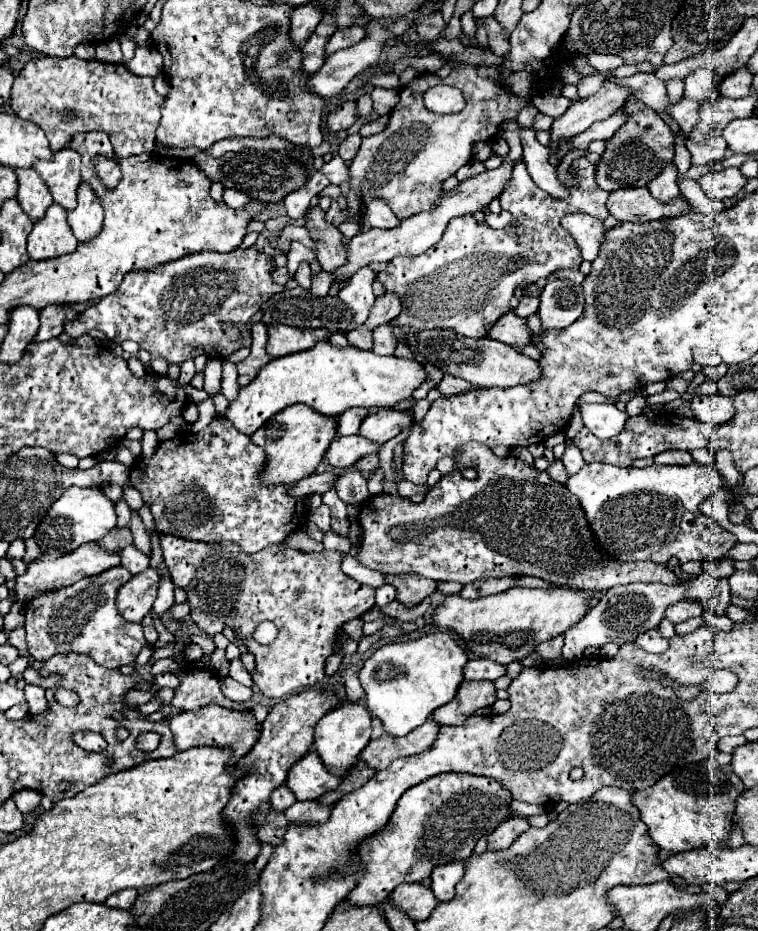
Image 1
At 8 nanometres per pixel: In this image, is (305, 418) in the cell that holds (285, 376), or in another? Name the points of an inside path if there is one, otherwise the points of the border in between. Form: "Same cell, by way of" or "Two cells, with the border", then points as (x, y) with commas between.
Two cells, with the border (274, 416), (278, 412), (283, 412), (286, 408), (294, 406), (294, 404), (305, 404), (312, 408), (313, 411), (333, 418)

